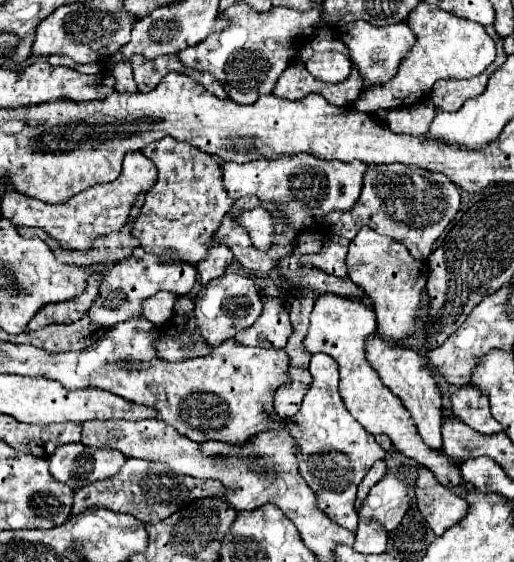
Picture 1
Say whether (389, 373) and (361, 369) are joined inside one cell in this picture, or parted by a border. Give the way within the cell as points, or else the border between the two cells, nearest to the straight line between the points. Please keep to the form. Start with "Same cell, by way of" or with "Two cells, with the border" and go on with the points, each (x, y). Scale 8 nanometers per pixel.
Two cells, with the border (377, 332), (374, 332), (367, 341), (367, 359), (375, 368), (375, 371), (378, 372), (380, 380), (402, 400), (406, 410), (410, 412), (415, 422)

